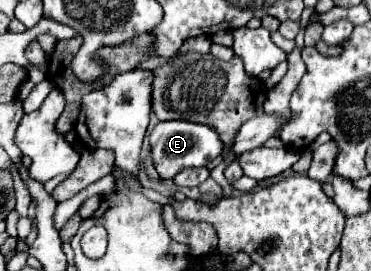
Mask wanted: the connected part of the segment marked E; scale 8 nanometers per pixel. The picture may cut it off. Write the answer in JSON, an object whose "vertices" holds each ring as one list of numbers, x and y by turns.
{"vertices":[[164,121,154,127,150,133,150,147,152,147,152,159,154,167,160,177,172,179,176,173,180,173,186,167,202,167,208,165,214,157,222,155,224,145,220,143,214,129,198,123,188,121]]}

